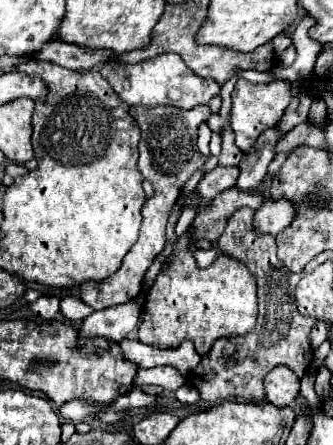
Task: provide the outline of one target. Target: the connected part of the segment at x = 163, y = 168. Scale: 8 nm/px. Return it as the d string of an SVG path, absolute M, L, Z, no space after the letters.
M209 104L195 106L191 110L181 110L177 106L131 106L131 116L137 120L141 128L141 142L139 142L139 170L145 180L149 180L155 188L155 196L149 198L143 204L143 222L141 222L141 234L135 246L127 252L127 258L123 260L121 268L103 280L101 284L81 284L81 300L95 310L105 310L109 306L125 304L137 298L143 286L143 276L147 268L153 264L153 258L163 250L165 246L165 226L167 218L181 194L181 187L207 162L207 156L203 156L197 150L197 128L201 122L205 122L211 116Z

